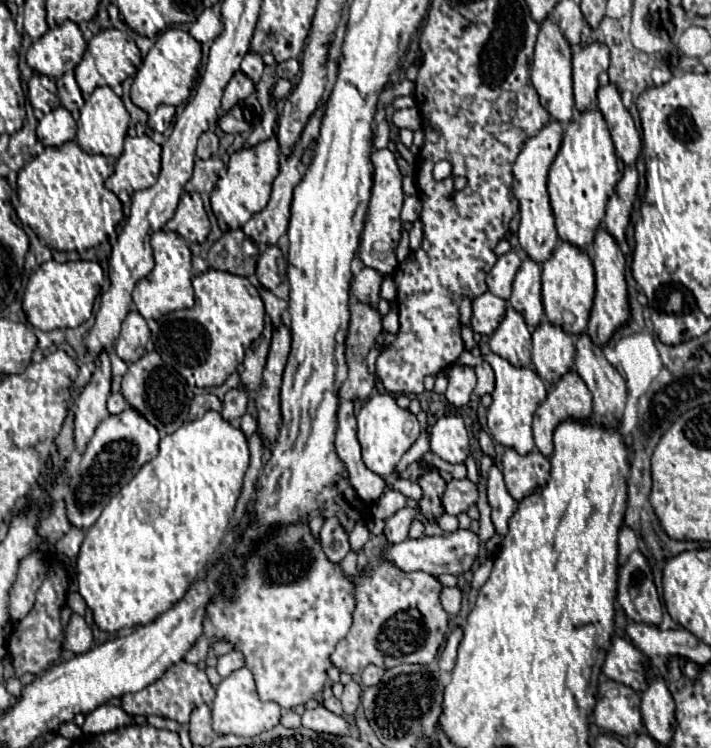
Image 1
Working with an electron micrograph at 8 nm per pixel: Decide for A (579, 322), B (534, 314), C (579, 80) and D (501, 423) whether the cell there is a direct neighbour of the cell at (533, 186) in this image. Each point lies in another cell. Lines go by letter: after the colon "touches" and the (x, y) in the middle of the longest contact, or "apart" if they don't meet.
A: touches (550, 254)
B: touches (532, 260)
C: apart
D: apart

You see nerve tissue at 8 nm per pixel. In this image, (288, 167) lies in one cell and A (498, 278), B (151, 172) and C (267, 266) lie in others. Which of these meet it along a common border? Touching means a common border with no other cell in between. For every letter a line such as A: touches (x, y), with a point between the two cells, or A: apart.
A: apart
B: apart
C: touches (269, 245)

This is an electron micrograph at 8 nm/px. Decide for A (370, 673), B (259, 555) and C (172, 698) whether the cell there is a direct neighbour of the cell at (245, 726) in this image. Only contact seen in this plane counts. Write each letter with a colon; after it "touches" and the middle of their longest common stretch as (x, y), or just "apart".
A: apart
B: touches (256, 690)
C: touches (214, 697)

